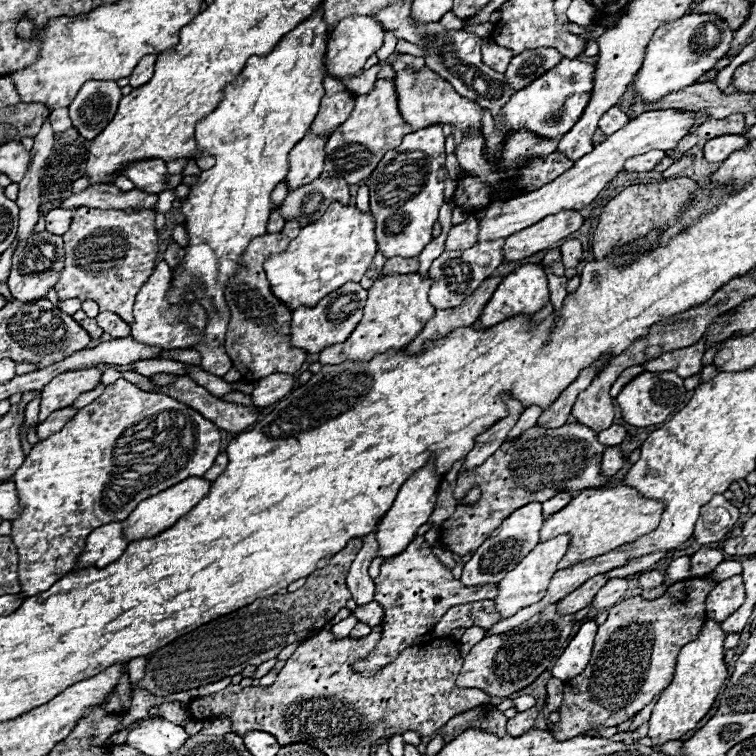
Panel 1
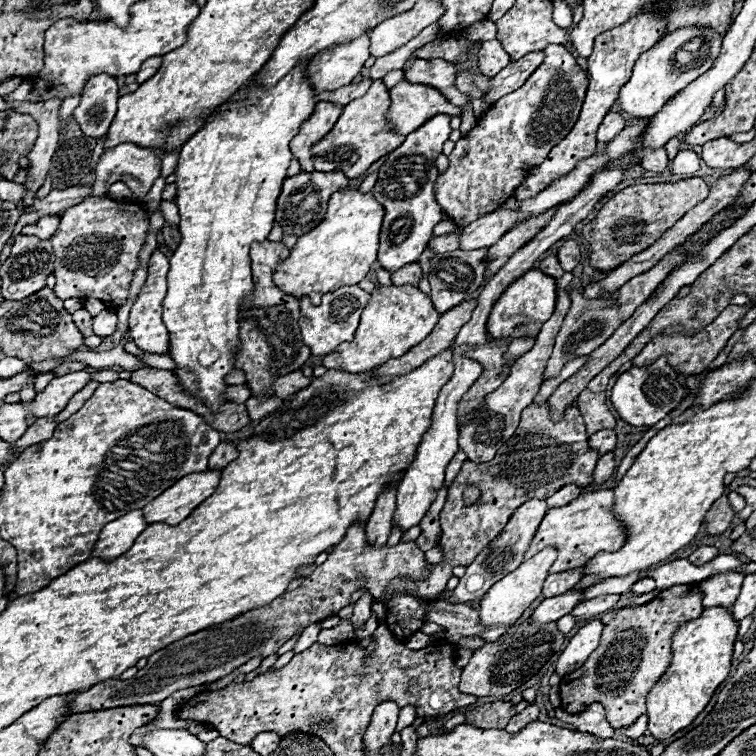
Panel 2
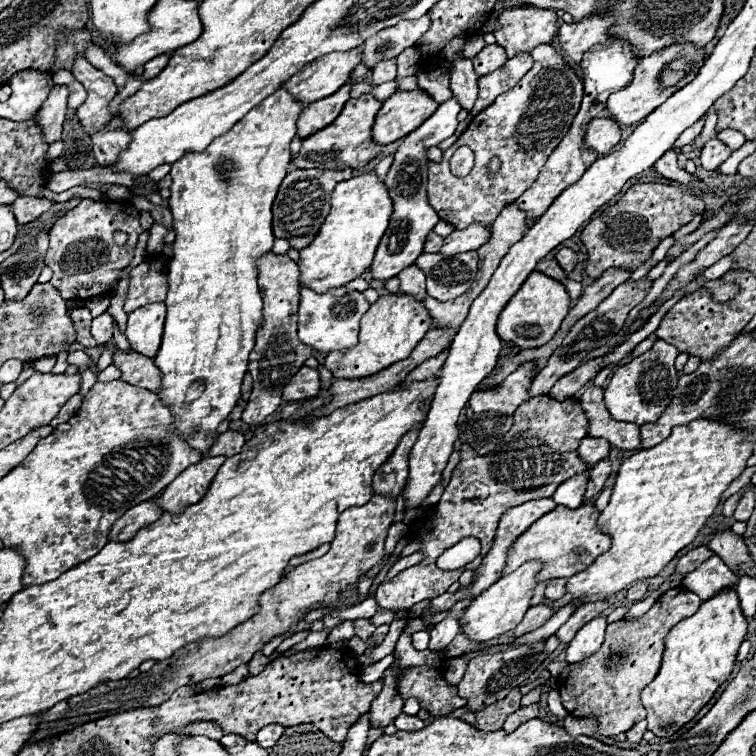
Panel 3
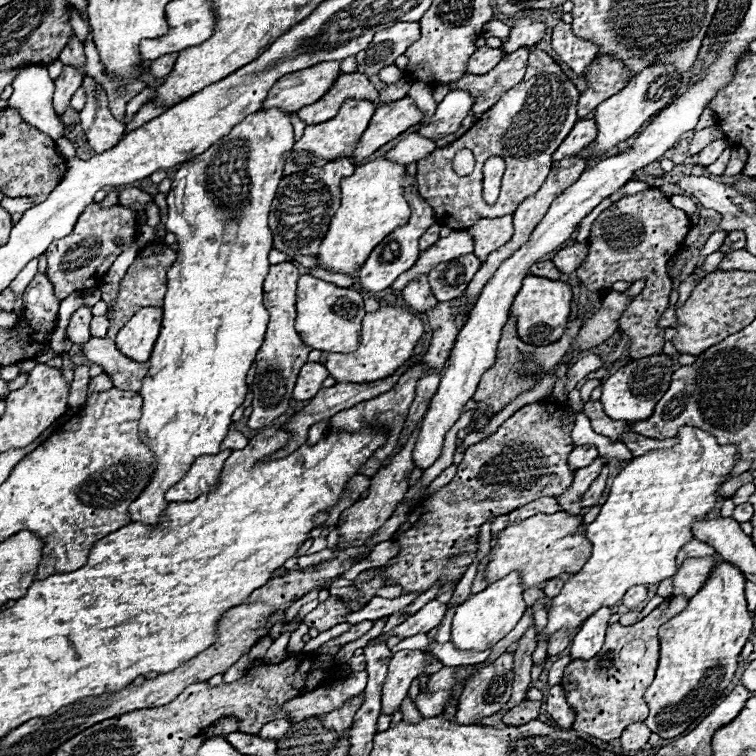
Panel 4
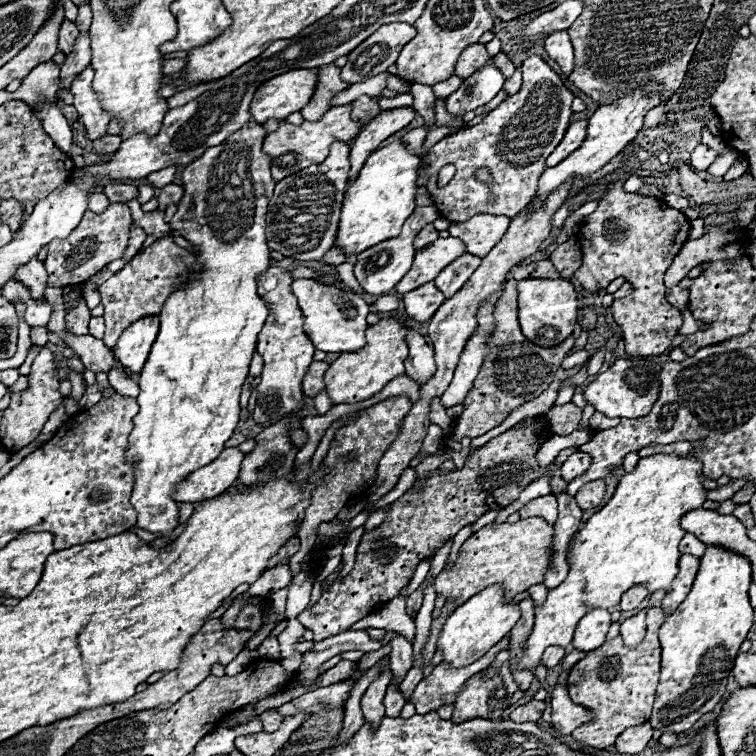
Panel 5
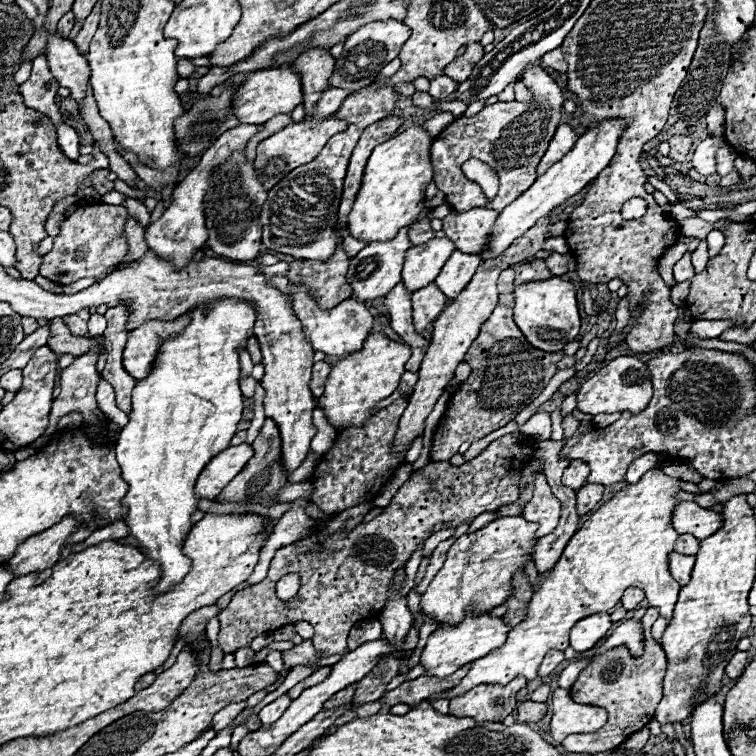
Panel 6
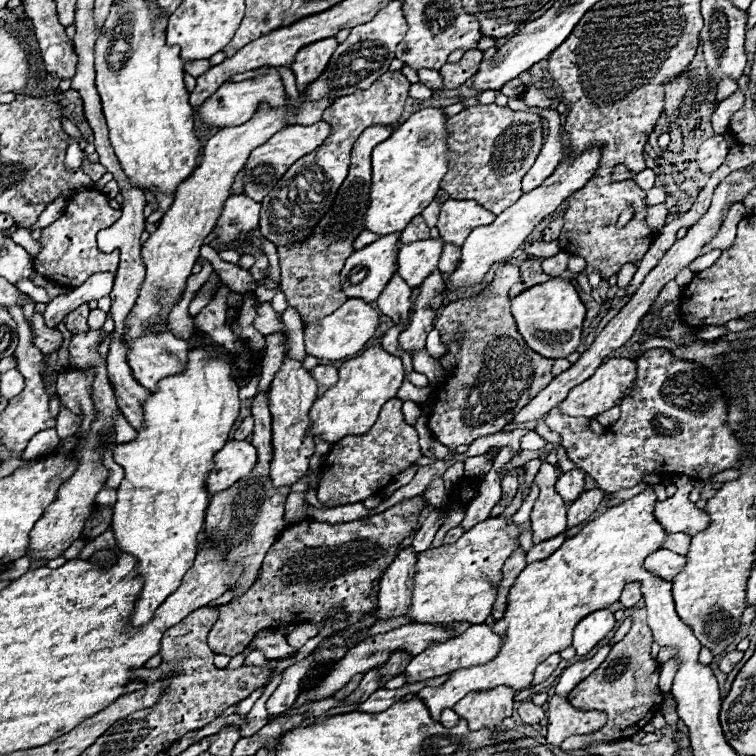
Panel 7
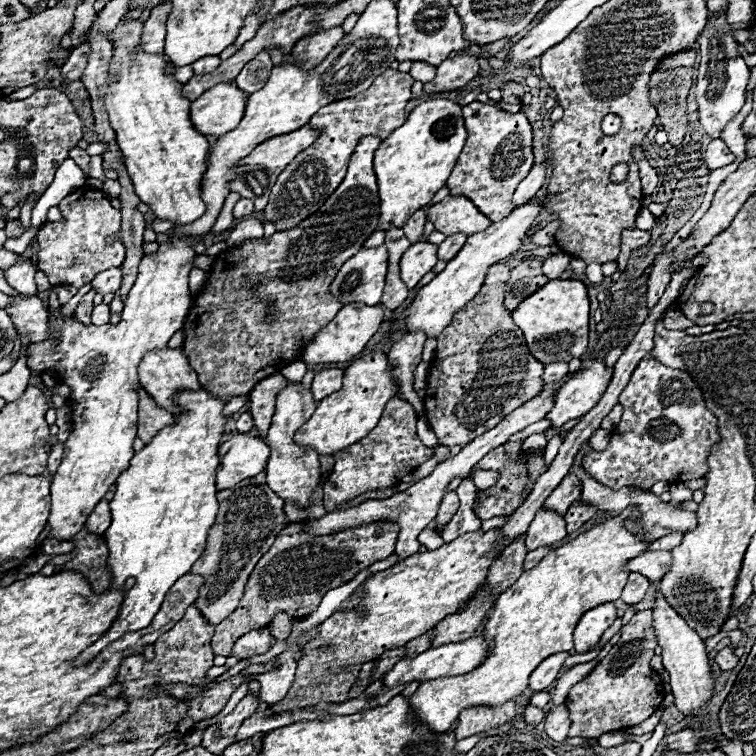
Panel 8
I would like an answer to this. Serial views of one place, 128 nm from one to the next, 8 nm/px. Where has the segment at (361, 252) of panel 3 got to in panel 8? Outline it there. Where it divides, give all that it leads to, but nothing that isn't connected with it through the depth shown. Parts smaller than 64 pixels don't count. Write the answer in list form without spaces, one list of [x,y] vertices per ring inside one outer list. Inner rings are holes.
[[[430,98],[416,106],[406,122],[378,146],[374,170],[380,190],[380,230],[390,228],[390,224],[402,226],[418,208],[432,202],[434,194],[446,186],[466,138],[462,106],[448,98]]]

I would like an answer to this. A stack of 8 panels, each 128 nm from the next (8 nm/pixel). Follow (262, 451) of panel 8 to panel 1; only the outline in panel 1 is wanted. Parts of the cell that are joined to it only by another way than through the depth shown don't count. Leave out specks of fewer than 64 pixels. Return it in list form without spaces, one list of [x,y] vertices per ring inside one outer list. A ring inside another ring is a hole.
[[[192,476],[188,480],[174,484],[172,488],[166,488],[166,492],[160,492],[158,496],[150,496],[150,500],[142,500],[142,504],[138,504],[138,508],[134,508],[134,512],[126,520],[126,540],[132,542],[142,536],[156,536],[158,532],[164,532],[182,516],[186,516],[194,508],[194,504],[198,504],[198,500],[202,500],[210,492],[210,486],[210,480]]]

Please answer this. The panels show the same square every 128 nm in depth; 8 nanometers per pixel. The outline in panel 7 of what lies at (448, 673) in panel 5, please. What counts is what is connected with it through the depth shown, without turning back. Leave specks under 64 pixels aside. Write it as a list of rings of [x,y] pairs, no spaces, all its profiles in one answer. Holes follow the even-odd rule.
[[[440,676],[437,678],[430,678],[420,682],[407,683],[402,688],[396,688],[396,690],[386,690],[386,688],[378,688],[376,692],[372,692],[364,702],[358,704],[356,710],[360,712],[382,712],[386,708],[390,708],[390,704],[394,704],[394,700],[400,700],[404,698],[408,692],[416,694],[418,690],[422,690],[424,686],[438,686],[438,684],[444,684],[448,676]]]

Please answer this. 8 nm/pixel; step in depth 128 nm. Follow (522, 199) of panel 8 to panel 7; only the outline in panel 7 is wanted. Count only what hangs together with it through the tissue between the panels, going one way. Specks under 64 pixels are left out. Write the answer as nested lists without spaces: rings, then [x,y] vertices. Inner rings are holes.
[[[509,98],[507,105],[512,110],[540,114],[550,124],[548,140],[544,142],[544,146],[542,146],[542,150],[540,150],[534,166],[530,168],[530,172],[522,178],[522,192],[526,194],[532,188],[538,188],[538,184],[542,184],[542,180],[546,180],[554,172],[554,168],[560,164],[560,160],[564,158],[564,146],[560,142],[560,114],[556,110],[550,110],[550,108],[528,107],[519,98]]]

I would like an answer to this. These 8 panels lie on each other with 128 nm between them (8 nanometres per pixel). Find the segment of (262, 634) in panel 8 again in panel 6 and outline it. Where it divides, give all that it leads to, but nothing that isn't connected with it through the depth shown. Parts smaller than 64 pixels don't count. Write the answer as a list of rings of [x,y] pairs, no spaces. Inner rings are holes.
[[[304,640],[302,644],[282,652],[282,660],[288,668],[294,668],[294,666],[304,666],[308,664],[310,660],[318,660],[318,652],[314,650],[312,642],[310,640]]]

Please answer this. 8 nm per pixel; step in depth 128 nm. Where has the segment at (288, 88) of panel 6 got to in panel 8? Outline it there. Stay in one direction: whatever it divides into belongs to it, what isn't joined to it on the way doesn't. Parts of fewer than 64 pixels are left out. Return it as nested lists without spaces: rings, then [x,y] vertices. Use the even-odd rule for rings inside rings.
[[[232,82],[216,84],[190,104],[192,126],[204,136],[224,136],[242,120],[246,94]]]

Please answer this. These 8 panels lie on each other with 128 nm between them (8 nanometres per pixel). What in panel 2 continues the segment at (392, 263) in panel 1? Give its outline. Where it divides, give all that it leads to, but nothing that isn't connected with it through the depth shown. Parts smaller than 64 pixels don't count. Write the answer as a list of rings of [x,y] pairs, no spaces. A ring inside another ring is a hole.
[[[416,262],[414,264],[408,264],[406,268],[400,268],[398,272],[392,272],[394,286],[402,286],[402,284],[418,286],[420,284],[420,278],[422,278],[422,268]]]

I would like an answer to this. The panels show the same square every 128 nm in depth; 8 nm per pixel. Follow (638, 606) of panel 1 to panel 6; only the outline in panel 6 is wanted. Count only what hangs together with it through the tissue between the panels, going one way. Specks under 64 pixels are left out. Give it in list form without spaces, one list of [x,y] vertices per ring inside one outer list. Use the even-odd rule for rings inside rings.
[[[648,608],[642,618],[644,628],[644,654],[640,658],[634,658],[628,648],[618,646],[602,656],[594,658],[588,668],[582,670],[576,684],[572,686],[570,694],[572,700],[578,704],[590,704],[590,706],[602,706],[608,710],[608,722],[602,730],[590,734],[590,736],[568,736],[562,742],[562,748],[566,752],[578,752],[578,754],[598,754],[606,750],[616,750],[630,734],[642,730],[652,718],[654,710],[662,698],[662,680],[666,674],[666,656],[660,644],[656,644],[650,636],[650,628],[654,620],[658,618],[656,608]]]

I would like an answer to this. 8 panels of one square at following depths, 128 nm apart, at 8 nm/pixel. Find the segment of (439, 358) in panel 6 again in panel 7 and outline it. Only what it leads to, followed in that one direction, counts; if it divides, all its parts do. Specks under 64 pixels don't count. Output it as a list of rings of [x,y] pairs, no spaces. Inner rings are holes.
[[[534,240],[534,242],[526,242],[524,244],[524,254],[532,254],[532,256],[538,256],[538,258],[550,258],[550,256],[556,256],[560,252],[560,246],[558,242],[540,242],[540,240]]]

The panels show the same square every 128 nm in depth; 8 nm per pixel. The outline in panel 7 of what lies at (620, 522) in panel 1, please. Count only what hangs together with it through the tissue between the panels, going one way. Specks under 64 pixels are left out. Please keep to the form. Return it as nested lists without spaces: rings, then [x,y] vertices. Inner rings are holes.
[[[488,518],[478,522],[454,544],[442,544],[418,554],[412,604],[406,616],[414,622],[452,624],[452,622],[484,622],[490,616],[496,590],[502,578],[506,558],[518,548],[518,528],[512,520]]]

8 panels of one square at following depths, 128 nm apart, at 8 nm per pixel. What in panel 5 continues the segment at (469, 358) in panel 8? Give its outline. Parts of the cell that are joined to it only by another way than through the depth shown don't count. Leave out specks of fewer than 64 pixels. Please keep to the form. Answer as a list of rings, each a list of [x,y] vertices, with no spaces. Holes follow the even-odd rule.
[[[508,276],[506,288],[500,296],[500,300],[494,306],[494,330],[488,338],[488,354],[484,358],[484,364],[480,368],[478,378],[474,380],[468,396],[464,398],[464,412],[456,418],[452,426],[452,438],[454,442],[460,442],[462,438],[478,438],[484,436],[488,430],[500,426],[512,410],[518,406],[538,398],[554,380],[554,372],[558,370],[564,356],[574,346],[574,338],[564,340],[558,344],[558,348],[538,348],[536,344],[530,344],[518,328],[518,312],[516,312],[516,280]]]

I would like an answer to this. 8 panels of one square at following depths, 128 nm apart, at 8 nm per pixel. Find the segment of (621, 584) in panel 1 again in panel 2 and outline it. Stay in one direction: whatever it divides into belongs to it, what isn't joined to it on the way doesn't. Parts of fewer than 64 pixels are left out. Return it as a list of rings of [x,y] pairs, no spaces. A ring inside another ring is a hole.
[[[606,594],[606,596],[596,596],[592,600],[586,600],[586,602],[580,602],[570,614],[576,618],[576,622],[582,622],[582,620],[588,620],[592,616],[598,616],[598,614],[604,614],[608,612],[610,608],[614,608],[614,604],[618,602],[618,594]]]

